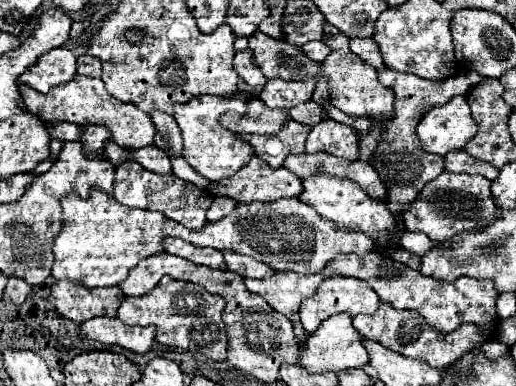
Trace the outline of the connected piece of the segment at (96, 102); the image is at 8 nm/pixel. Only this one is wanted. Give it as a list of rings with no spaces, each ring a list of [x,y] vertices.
[[[77,75],[67,85],[55,87],[47,95],[27,89],[23,85],[19,85],[19,89],[21,89],[21,97],[23,97],[29,113],[37,115],[43,121],[67,121],[67,123],[75,123],[75,125],[81,125],[83,121],[91,121],[93,125],[107,125],[107,129],[111,129],[111,133],[115,137],[115,143],[131,145],[135,149],[151,145],[151,137],[155,135],[155,125],[153,125],[151,117],[131,103],[115,101],[107,93],[101,79]]]

